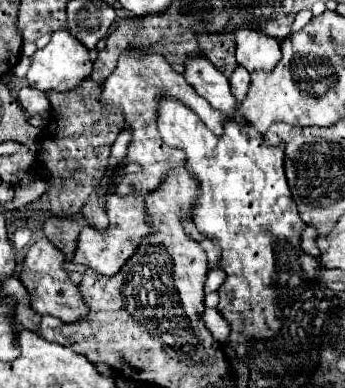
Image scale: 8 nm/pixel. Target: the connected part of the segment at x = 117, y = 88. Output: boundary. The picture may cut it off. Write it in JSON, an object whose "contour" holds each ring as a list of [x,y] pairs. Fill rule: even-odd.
{"contour":[[[126,51],[120,57],[118,67],[114,69],[114,73],[106,79],[104,93],[102,93],[102,99],[100,99],[104,105],[120,107],[124,111],[126,123],[132,125],[132,143],[128,147],[128,155],[126,157],[130,161],[138,161],[142,165],[140,173],[134,173],[134,175],[126,173],[118,181],[118,189],[116,189],[118,195],[136,195],[136,193],[148,195],[148,193],[156,191],[162,185],[162,181],[164,181],[164,177],[166,177],[166,173],[170,169],[182,167],[186,163],[186,155],[180,149],[172,149],[172,147],[168,147],[160,139],[158,125],[156,125],[156,119],[158,119],[158,99],[160,97],[178,99],[188,109],[192,109],[210,127],[210,131],[214,131],[218,137],[224,135],[224,123],[230,117],[226,113],[222,113],[222,111],[212,109],[212,105],[206,99],[202,99],[186,83],[186,79],[172,69],[172,65],[162,55],[142,53],[142,51]]]}

